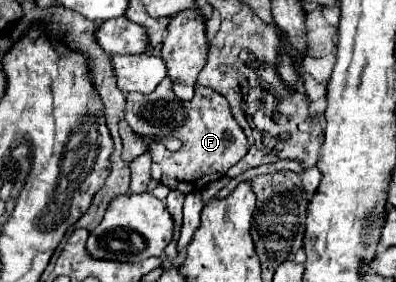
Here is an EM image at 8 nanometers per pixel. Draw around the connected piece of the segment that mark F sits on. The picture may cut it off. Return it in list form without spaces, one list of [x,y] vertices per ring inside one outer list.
[[[166,77],[148,95],[126,95],[124,121],[140,137],[176,137],[182,141],[182,147],[174,153],[170,153],[162,143],[152,143],[148,149],[152,155],[152,179],[182,193],[204,189],[208,183],[226,175],[226,171],[248,153],[248,139],[242,127],[234,121],[228,101],[210,87],[196,87],[190,101],[180,101],[174,97],[170,79]]]

